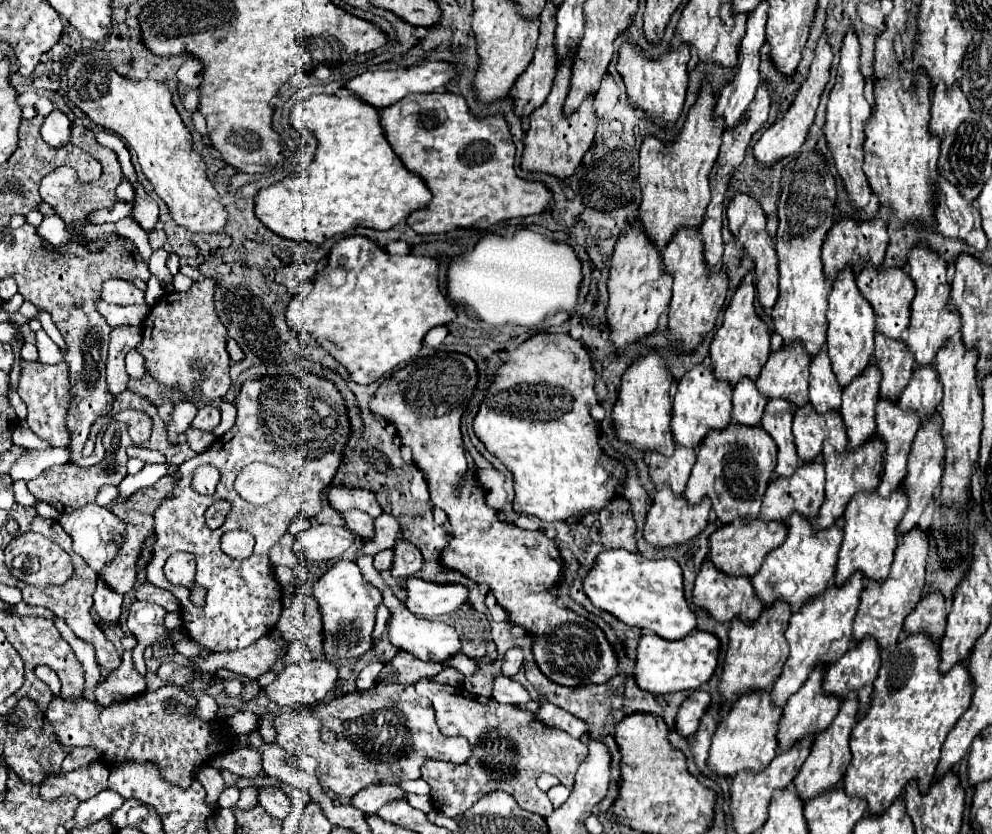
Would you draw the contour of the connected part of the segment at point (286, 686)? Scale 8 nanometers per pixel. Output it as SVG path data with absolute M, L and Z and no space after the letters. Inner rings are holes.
M328 661L296 663L286 667L264 693L276 705L316 705L336 685L338 671Z

